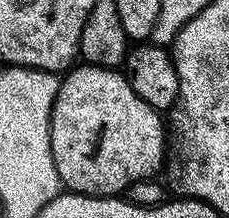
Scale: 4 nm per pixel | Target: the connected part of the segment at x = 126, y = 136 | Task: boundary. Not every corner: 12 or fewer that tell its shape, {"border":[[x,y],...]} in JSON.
{"border":[[120,71],[61,76],[62,185],[120,197],[167,160],[167,124]]}

